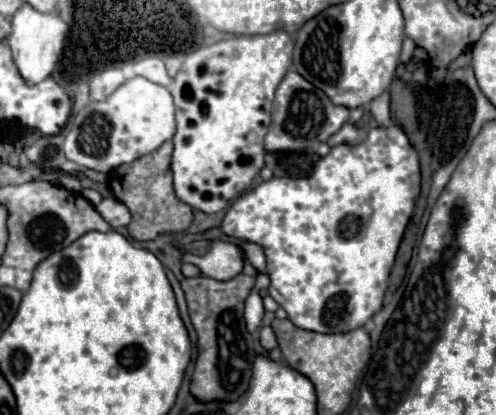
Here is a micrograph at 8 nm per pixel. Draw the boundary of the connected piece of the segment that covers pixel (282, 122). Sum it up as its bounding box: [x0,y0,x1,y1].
[265,70,349,150]

